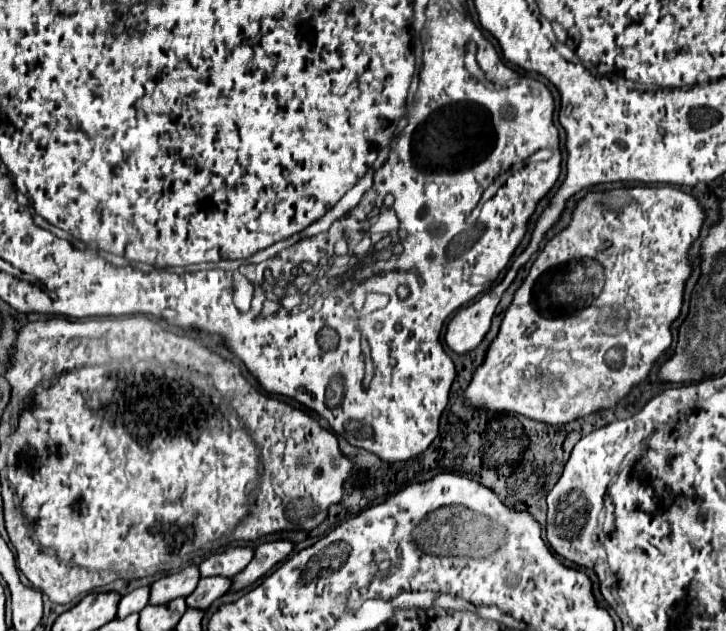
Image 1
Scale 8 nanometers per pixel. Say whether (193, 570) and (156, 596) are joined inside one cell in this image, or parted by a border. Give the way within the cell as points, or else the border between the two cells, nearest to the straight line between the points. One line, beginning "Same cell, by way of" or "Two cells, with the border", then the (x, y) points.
Same cell, by way of (179, 581), (165, 594)

